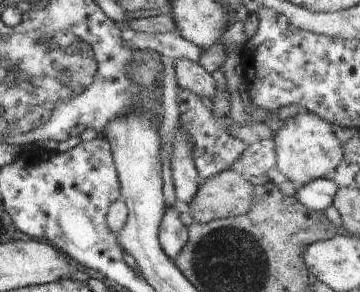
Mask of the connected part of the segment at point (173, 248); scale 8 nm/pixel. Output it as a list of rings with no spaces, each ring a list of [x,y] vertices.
[[[175,203],[166,205],[161,227],[159,227],[159,243],[169,259],[175,259],[187,243],[188,231],[181,221],[180,214]]]

